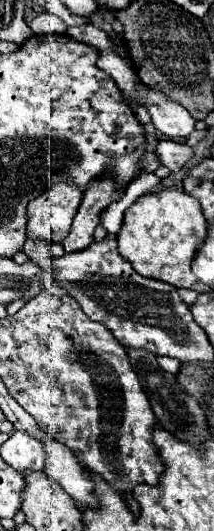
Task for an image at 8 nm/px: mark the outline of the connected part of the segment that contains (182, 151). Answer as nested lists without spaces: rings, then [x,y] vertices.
[[[161,140],[157,144],[157,154],[161,158],[161,164],[165,164],[171,172],[179,172],[195,156],[195,150],[175,140]]]

